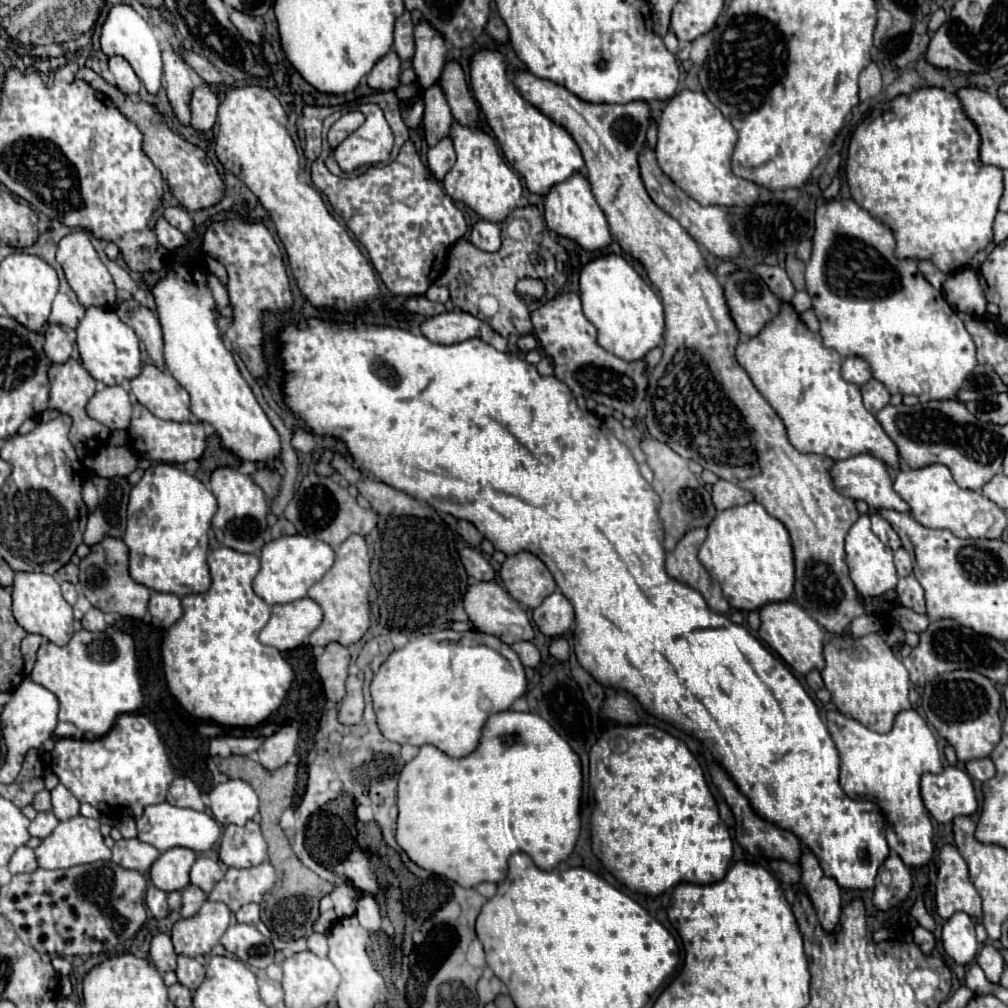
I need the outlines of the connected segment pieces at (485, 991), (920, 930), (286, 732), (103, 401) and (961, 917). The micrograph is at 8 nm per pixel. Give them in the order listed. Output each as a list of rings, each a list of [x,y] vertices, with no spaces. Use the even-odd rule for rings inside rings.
[[[482,977],[478,981],[478,995],[480,995],[480,1001],[494,1001],[500,993],[500,981],[496,977]]]
[[[916,927],[914,929],[914,943],[924,951],[930,953],[930,949],[934,947],[934,935],[930,931],[926,931],[924,927]]]
[[[284,725],[272,737],[264,739],[262,747],[258,749],[258,763],[268,771],[286,765],[296,753],[296,743],[298,743],[298,731],[292,725]]]
[[[114,385],[98,391],[88,401],[86,413],[94,421],[100,421],[102,425],[106,425],[110,431],[118,431],[118,429],[128,429],[132,405],[130,405],[128,393],[120,385]]]
[[[954,913],[942,927],[942,945],[958,965],[968,965],[978,953],[974,921],[966,913]]]

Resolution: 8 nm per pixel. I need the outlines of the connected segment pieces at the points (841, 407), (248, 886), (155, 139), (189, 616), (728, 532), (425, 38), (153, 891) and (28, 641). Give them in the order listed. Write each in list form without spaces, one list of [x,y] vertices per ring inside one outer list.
[[[782,303],[778,315],[772,321],[768,321],[756,337],[750,337],[736,345],[736,359],[744,367],[744,371],[752,377],[752,383],[762,393],[762,397],[772,405],[772,409],[776,409],[776,413],[786,425],[790,443],[800,453],[820,453],[836,461],[848,459],[860,453],[868,453],[876,459],[882,459],[886,465],[898,467],[898,459],[900,459],[898,449],[894,441],[884,433],[876,417],[864,407],[860,387],[842,379],[840,355],[834,353],[832,349],[826,349],[818,333],[812,333],[810,329],[806,329],[800,315],[790,303]]]
[[[264,861],[248,869],[228,869],[224,879],[212,889],[208,901],[222,901],[230,911],[238,911],[246,903],[260,903],[264,893],[276,883],[274,867]]]
[[[82,67],[76,77],[84,79],[94,89],[102,91],[104,95],[108,95],[112,99],[112,103],[120,109],[120,113],[124,113],[124,117],[128,117],[128,121],[132,121],[140,129],[140,133],[144,135],[144,141],[142,141],[144,153],[162,171],[164,181],[168,183],[172,195],[180,201],[182,207],[186,207],[188,211],[198,211],[198,209],[206,209],[206,207],[210,207],[210,205],[214,205],[214,203],[218,203],[222,199],[222,195],[224,195],[224,183],[222,183],[222,179],[220,179],[214,163],[208,159],[208,155],[200,147],[188,143],[186,139],[182,139],[180,135],[176,135],[166,125],[164,119],[158,119],[158,109],[154,105],[144,103],[144,101],[136,101],[136,99],[124,95],[120,89],[116,89],[110,83],[106,83],[98,73],[94,73],[88,67]]]
[[[220,547],[210,551],[208,565],[212,575],[210,589],[202,595],[182,597],[184,615],[164,635],[162,661],[166,683],[170,693],[190,715],[220,725],[253,728],[266,721],[268,715],[282,705],[294,679],[292,667],[284,661],[278,649],[262,645],[258,641],[258,633],[270,617],[270,605],[266,605],[252,591],[252,581],[260,569],[258,557],[228,547]]]
[[[752,501],[748,505],[730,507],[730,509],[720,511],[714,517],[712,525],[708,525],[708,537],[698,551],[698,559],[706,567],[710,577],[722,587],[726,601],[734,609],[756,611],[766,603],[786,601],[792,595],[792,589],[794,589],[794,557],[792,557],[792,545],[790,545],[788,531],[778,519],[770,517],[766,513],[766,509],[756,501]]]
[[[420,21],[414,29],[414,39],[416,39],[416,53],[412,59],[412,67],[418,75],[418,83],[422,87],[432,87],[440,75],[442,67],[446,63],[446,39],[442,33],[436,33],[428,21]]]
[[[150,885],[148,891],[146,891],[146,905],[148,905],[148,909],[152,911],[152,915],[156,919],[162,919],[162,917],[166,917],[170,913],[168,903],[166,903],[166,893],[160,891],[154,885]]]
[[[26,635],[22,641],[22,657],[24,657],[24,673],[28,675],[34,667],[36,661],[36,651],[42,645],[44,637],[42,635]]]

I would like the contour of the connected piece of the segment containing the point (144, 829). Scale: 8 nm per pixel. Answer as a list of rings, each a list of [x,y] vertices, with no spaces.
[[[158,803],[144,809],[144,815],[138,819],[138,839],[156,847],[160,853],[172,847],[186,847],[196,853],[206,853],[222,835],[222,829],[214,817],[194,809],[180,809],[170,803]]]

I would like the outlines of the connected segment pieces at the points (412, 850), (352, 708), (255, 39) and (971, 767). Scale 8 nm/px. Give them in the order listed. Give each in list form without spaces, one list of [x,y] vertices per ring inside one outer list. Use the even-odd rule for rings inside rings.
[[[504,711],[504,713],[492,713],[492,717],[488,717],[488,721],[484,723],[482,729],[482,737],[480,737],[480,745],[476,747],[474,753],[454,759],[448,757],[446,753],[438,751],[434,745],[422,745],[420,753],[404,765],[404,769],[400,771],[400,779],[398,779],[398,827],[396,827],[396,841],[398,845],[406,851],[406,855],[422,869],[432,871],[436,875],[448,877],[450,881],[462,885],[462,887],[474,887],[478,883],[490,881],[490,883],[500,883],[506,879],[506,871],[508,871],[508,857],[516,851],[524,851],[528,853],[538,869],[554,869],[560,861],[568,859],[576,839],[580,835],[580,800],[582,795],[582,768],[578,755],[572,751],[572,747],[550,727],[548,721],[544,721],[540,715],[536,713],[518,713],[518,711]]]
[[[350,675],[346,681],[346,697],[340,703],[338,721],[344,725],[354,725],[362,719],[364,699],[362,699],[362,679],[358,675]]]
[[[232,11],[230,21],[236,25],[236,29],[242,33],[242,37],[246,37],[252,43],[260,43],[263,41],[262,28],[263,24],[254,17],[248,17],[246,13],[240,11]]]
[[[988,757],[986,759],[972,759],[972,761],[968,761],[966,763],[966,771],[968,771],[970,777],[974,777],[978,781],[986,781],[986,779],[990,779],[996,773],[994,763]]]

